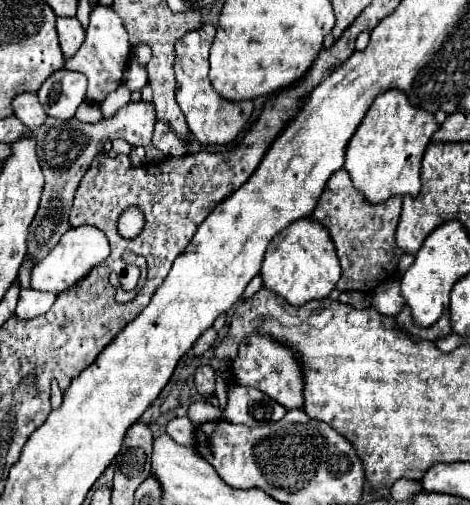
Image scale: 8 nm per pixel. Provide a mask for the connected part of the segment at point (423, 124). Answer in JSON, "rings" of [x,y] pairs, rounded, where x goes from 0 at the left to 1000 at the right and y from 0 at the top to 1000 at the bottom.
{"rings":[[[826,178],[809,186],[762,250],[736,293],[732,333],[740,337],[757,376],[774,380],[783,400],[817,400],[834,388],[885,388],[894,380],[894,325],[919,265],[936,253],[923,226],[881,214],[864,186]]]}

